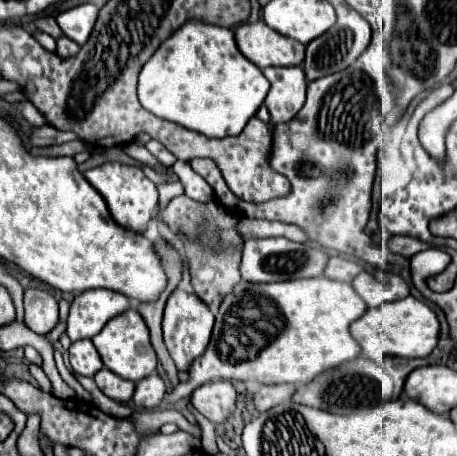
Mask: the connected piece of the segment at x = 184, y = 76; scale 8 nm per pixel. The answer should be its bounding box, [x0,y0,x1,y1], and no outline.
[139,23,269,137]

